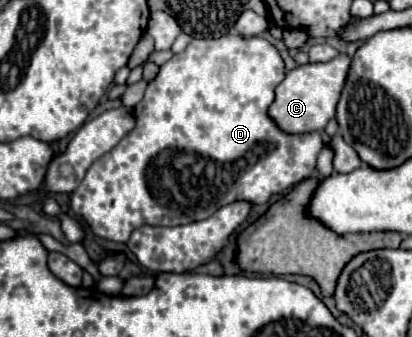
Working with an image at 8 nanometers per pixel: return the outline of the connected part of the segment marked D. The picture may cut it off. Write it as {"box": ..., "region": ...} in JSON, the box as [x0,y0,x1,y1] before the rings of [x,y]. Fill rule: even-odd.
{"box":[70,34,324,242],"region":[[[226,34],[220,38],[212,38],[212,40],[192,40],[184,52],[174,54],[164,66],[160,66],[158,76],[146,88],[144,100],[134,108],[134,120],[136,120],[134,130],[128,136],[124,136],[114,150],[110,150],[108,154],[104,154],[100,160],[96,160],[90,166],[90,170],[86,172],[86,176],[80,182],[80,186],[76,188],[76,192],[72,192],[72,198],[70,198],[72,210],[78,216],[82,216],[82,220],[90,226],[90,230],[96,236],[106,238],[106,240],[114,240],[114,242],[126,242],[130,238],[132,230],[140,228],[146,222],[150,226],[180,226],[180,224],[210,218],[216,210],[220,210],[220,206],[226,206],[228,202],[244,200],[248,204],[266,204],[274,194],[284,194],[286,190],[290,190],[298,182],[310,178],[316,168],[316,158],[318,158],[320,150],[324,148],[320,132],[286,134],[268,116],[268,106],[274,102],[274,90],[284,80],[284,76],[286,76],[286,70],[284,70],[282,56],[264,38],[244,38],[244,36]]]}

